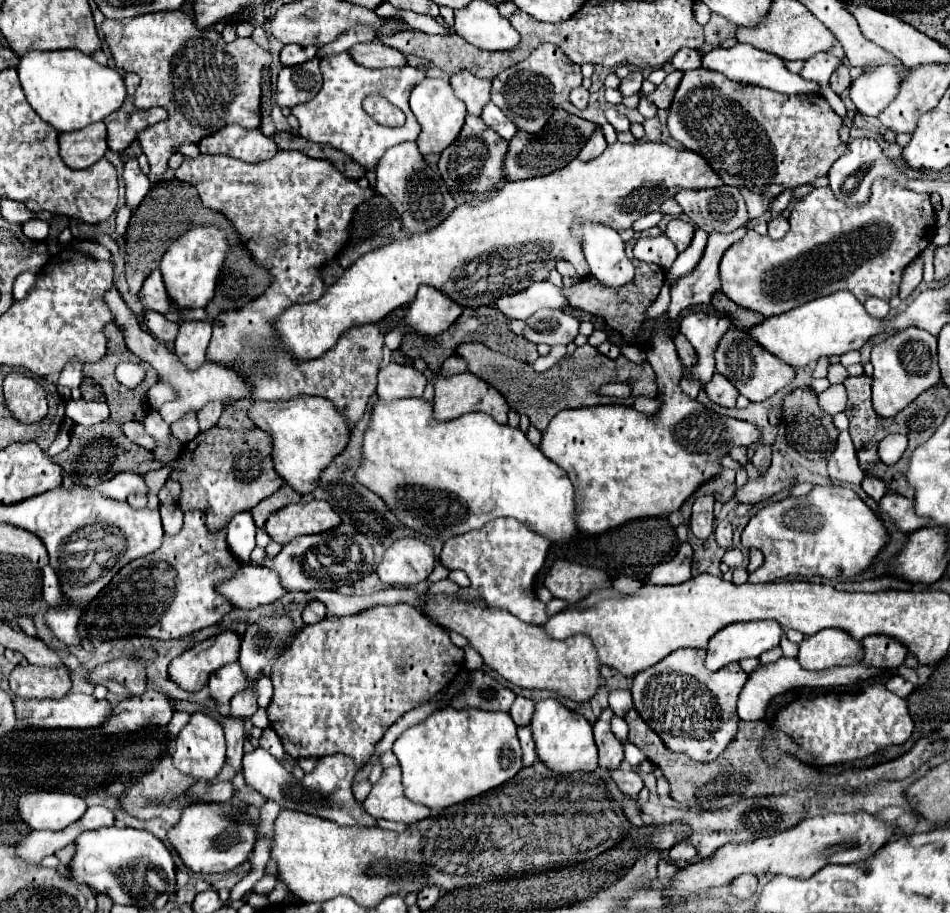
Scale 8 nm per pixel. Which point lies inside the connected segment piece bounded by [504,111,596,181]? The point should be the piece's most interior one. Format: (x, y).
(563, 136)

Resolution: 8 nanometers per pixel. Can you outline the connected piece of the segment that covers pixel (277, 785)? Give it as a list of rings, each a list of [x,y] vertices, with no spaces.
[[[258,747],[252,753],[244,755],[242,773],[250,787],[254,787],[258,793],[262,793],[266,799],[274,799],[282,805],[282,809],[294,809],[302,813],[312,813],[322,819],[330,819],[338,825],[364,825],[374,827],[376,819],[370,817],[362,803],[354,799],[352,795],[352,779],[360,771],[360,765],[346,755],[328,755],[322,757],[312,773],[306,773],[302,779],[296,779],[286,767],[274,759],[266,749]]]

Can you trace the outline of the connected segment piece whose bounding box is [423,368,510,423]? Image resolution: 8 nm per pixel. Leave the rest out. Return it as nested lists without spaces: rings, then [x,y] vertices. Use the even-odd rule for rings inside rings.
[[[426,368],[423,374],[426,378],[433,380],[434,417],[438,421],[450,421],[450,419],[456,419],[470,411],[482,411],[482,413],[488,413],[494,421],[506,423],[506,415],[510,409],[506,399],[492,385],[486,385],[486,381],[482,381],[480,377],[474,377],[474,373],[466,371],[466,373],[452,375],[452,377],[442,377]]]

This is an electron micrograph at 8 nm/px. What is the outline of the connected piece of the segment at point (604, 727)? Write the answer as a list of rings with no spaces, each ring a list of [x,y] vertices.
[[[604,709],[598,717],[598,721],[594,723],[594,739],[596,739],[596,747],[598,747],[598,755],[600,755],[600,767],[610,769],[610,771],[618,769],[624,759],[622,743],[610,731],[612,717],[614,717],[612,709]]]

